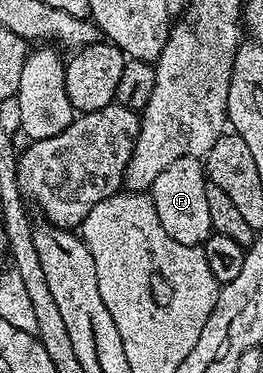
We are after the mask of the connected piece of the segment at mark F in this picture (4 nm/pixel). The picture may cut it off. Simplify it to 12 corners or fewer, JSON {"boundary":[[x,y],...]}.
{"boundary":[[197,157],[154,178],[158,222],[181,249],[211,236],[209,181]]}

